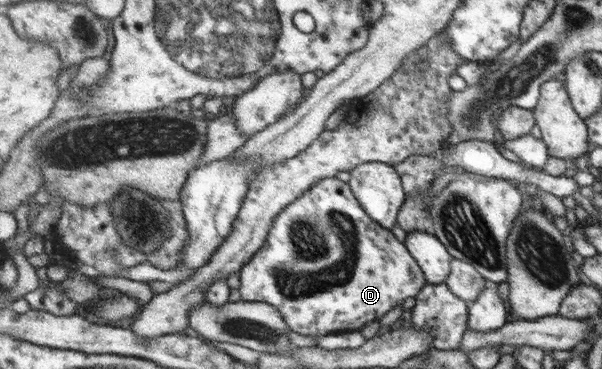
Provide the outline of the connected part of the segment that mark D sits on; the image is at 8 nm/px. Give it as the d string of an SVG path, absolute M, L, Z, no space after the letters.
M337 176L316 182L310 190L304 192L302 197L299 197L294 203L291 203L291 205L275 219L275 223L268 234L267 242L262 246L262 249L259 249L258 253L255 253L255 257L252 258L238 274L241 277L241 286L238 290L242 300L263 301L275 305L284 314L292 331L315 337L340 332L359 332L366 323L378 321L382 319L388 311L396 309L400 303L402 304L404 299L408 299L408 297L416 299L417 295L429 283L427 275L416 259L414 259L411 251L407 248L407 244L400 241L391 230L386 229L382 224L372 219L364 209L361 201L355 196L351 184L340 180Z

